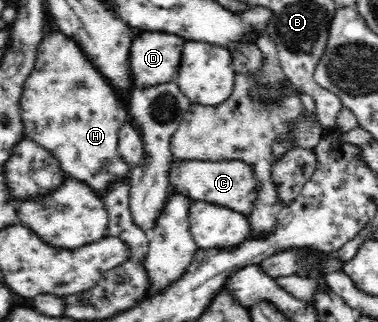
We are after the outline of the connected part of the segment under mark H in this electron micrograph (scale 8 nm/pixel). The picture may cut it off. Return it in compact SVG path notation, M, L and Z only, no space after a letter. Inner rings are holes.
M51 32L39 44L35 65L23 85L20 116L25 137L48 149L67 177L87 183L102 197L110 183L130 176L130 165L123 162L118 152L119 130L130 120L127 104L117 97L117 91L90 62L79 44L64 33Z

